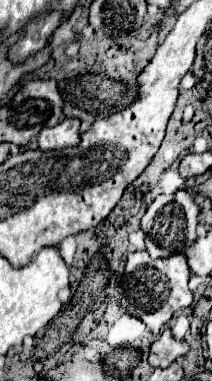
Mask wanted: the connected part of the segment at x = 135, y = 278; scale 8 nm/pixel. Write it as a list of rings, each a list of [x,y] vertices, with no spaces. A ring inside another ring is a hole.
[[[148,251],[128,253],[126,271],[122,277],[122,289],[124,289],[122,305],[126,307],[130,315],[142,319],[148,325],[148,329],[158,335],[160,329],[172,319],[176,311],[192,303],[192,291],[188,289],[188,277],[190,277],[190,269],[182,253],[176,253],[166,259],[150,259]]]

